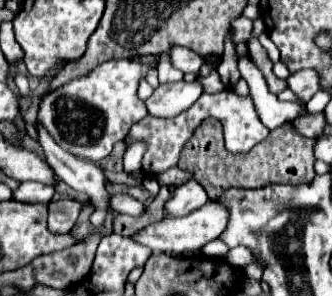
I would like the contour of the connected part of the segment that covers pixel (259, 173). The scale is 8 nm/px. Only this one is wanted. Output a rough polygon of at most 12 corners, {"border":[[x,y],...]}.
{"border":[[207,118],[179,168],[215,200],[315,177],[315,138],[291,122],[231,154]]}

